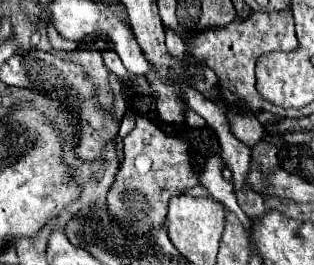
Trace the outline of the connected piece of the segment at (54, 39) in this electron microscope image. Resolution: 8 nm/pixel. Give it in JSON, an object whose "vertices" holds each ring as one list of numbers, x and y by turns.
{"vertices":[[51,21,48,22,48,27,47,27,47,35,50,44,55,50,59,51,71,51,74,50,78,47,78,43,74,41,69,41,67,39,64,39,61,37,58,32,55,30,53,27]]}

